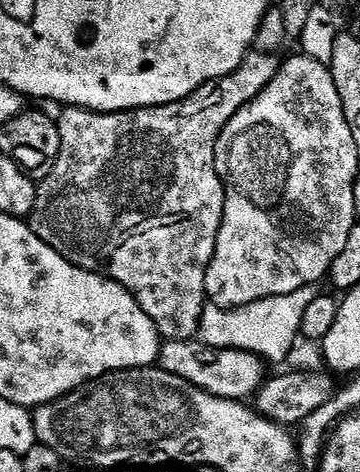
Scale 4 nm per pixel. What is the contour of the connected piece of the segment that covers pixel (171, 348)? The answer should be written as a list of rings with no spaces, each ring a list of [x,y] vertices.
[[[196,339],[165,340],[161,345],[159,367],[175,378],[183,378],[191,386],[201,392],[223,398],[245,402],[256,393],[266,379],[263,362],[260,357],[249,352],[239,352],[230,348],[207,348]]]

